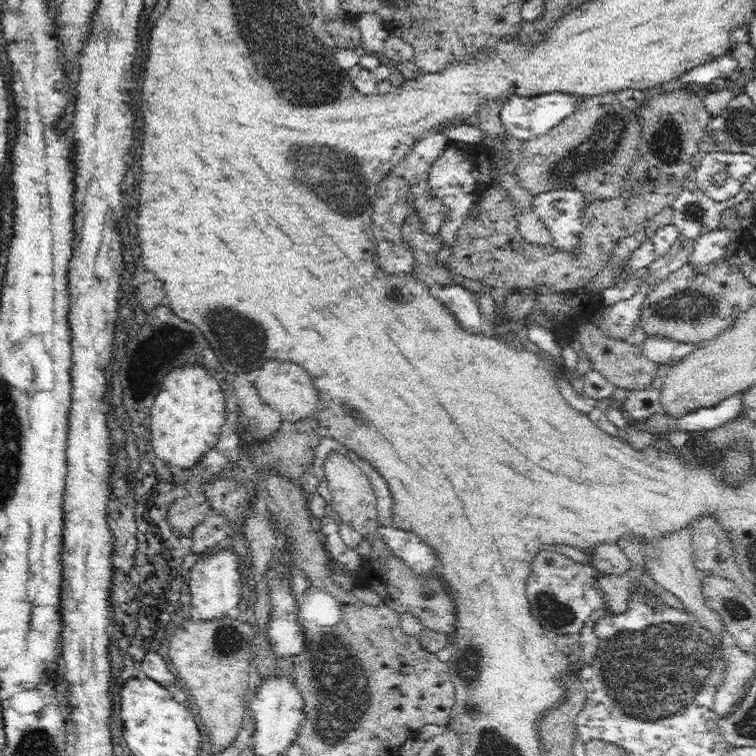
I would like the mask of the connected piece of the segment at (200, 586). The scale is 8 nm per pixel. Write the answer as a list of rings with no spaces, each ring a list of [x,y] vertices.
[[[223,548],[206,556],[194,564],[190,570],[190,610],[198,619],[212,620],[222,618],[231,608],[237,606],[242,598],[240,593],[242,578],[238,571],[238,553],[232,548]]]

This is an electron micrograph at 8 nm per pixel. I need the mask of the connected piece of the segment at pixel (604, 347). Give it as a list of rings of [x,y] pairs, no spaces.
[[[586,321],[579,322],[576,325],[576,329],[579,334],[580,348],[583,349],[588,359],[592,362],[593,370],[602,374],[608,382],[612,382],[617,387],[626,388],[630,391],[643,391],[653,383],[659,366],[644,357],[642,347],[640,346],[642,340],[636,342],[633,335],[625,340],[606,337],[599,326]]]

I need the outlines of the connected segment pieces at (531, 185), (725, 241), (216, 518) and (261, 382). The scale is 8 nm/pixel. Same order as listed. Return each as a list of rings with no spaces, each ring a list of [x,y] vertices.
[[[616,93],[599,96],[580,97],[576,110],[560,124],[551,128],[545,135],[523,141],[522,158],[515,166],[513,174],[519,180],[520,186],[527,188],[534,196],[550,190],[575,188],[582,191],[588,199],[611,199],[620,196],[623,178],[626,171],[634,164],[639,153],[641,128],[633,109],[624,107],[617,100]]]
[[[723,225],[718,229],[712,229],[694,242],[688,265],[706,265],[724,259],[728,245],[736,239],[738,239],[737,234]]]
[[[210,511],[204,517],[204,520],[197,524],[192,530],[190,536],[190,550],[199,554],[207,548],[223,544],[228,537],[228,521],[226,516]]]
[[[268,360],[259,371],[259,376],[254,380],[258,394],[268,406],[275,408],[281,414],[283,420],[295,423],[314,416],[318,408],[318,391],[312,386],[312,379],[302,366],[294,362]]]

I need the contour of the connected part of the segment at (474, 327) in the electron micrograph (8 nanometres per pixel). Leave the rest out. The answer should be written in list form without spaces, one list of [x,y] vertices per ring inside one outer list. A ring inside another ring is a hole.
[[[448,284],[441,289],[439,299],[458,318],[460,326],[468,332],[485,330],[476,295],[458,284]]]

